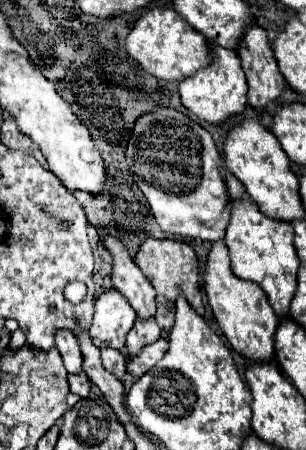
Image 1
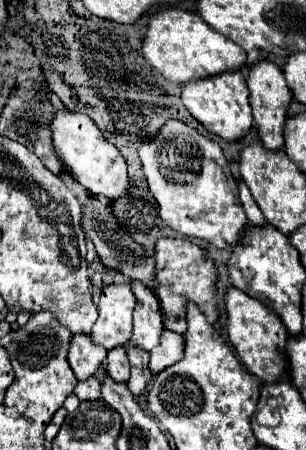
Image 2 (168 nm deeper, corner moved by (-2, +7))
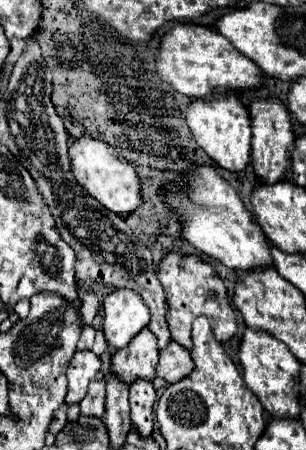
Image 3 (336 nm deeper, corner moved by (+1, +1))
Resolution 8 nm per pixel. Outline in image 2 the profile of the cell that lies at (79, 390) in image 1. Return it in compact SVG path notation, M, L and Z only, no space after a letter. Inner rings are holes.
M89 377L89 379L85 379L85 381L79 381L73 393L75 393L81 401L85 401L85 399L99 399L99 397L101 397L101 391L99 391L99 389L101 389L99 379L97 379L97 377Z

